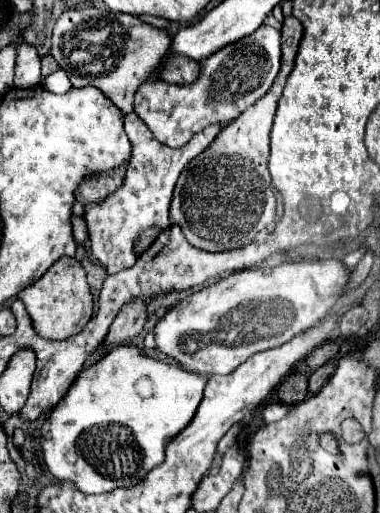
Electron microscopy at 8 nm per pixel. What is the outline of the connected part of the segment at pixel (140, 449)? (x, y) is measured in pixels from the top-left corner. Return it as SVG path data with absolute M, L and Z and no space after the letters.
M120 345L90 369L80 371L68 393L52 409L42 427L42 451L50 473L58 481L74 483L82 493L108 493L118 487L142 483L148 471L164 461L164 449L194 419L202 401L206 377L184 371L178 365L144 357L140 349Z

